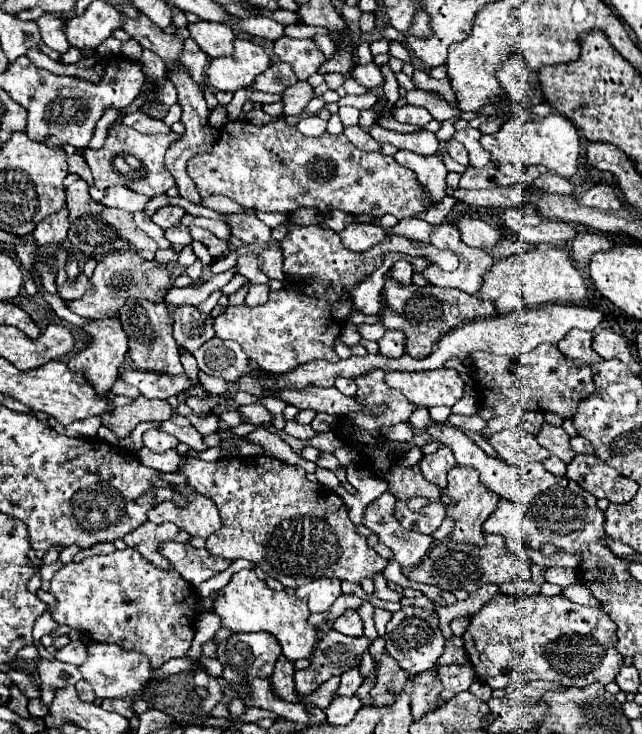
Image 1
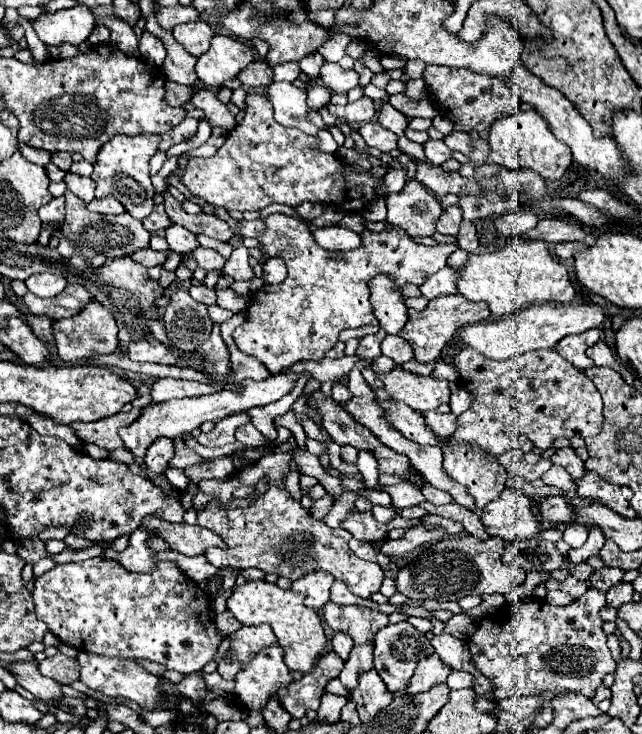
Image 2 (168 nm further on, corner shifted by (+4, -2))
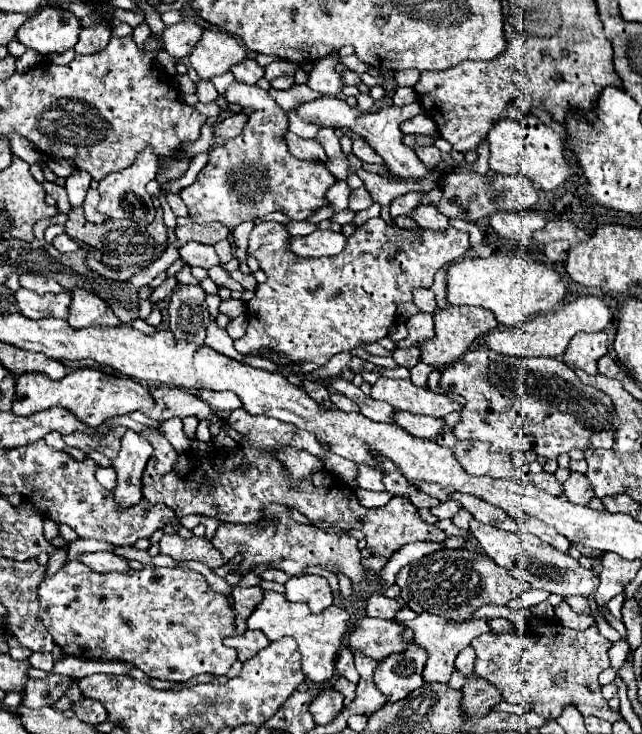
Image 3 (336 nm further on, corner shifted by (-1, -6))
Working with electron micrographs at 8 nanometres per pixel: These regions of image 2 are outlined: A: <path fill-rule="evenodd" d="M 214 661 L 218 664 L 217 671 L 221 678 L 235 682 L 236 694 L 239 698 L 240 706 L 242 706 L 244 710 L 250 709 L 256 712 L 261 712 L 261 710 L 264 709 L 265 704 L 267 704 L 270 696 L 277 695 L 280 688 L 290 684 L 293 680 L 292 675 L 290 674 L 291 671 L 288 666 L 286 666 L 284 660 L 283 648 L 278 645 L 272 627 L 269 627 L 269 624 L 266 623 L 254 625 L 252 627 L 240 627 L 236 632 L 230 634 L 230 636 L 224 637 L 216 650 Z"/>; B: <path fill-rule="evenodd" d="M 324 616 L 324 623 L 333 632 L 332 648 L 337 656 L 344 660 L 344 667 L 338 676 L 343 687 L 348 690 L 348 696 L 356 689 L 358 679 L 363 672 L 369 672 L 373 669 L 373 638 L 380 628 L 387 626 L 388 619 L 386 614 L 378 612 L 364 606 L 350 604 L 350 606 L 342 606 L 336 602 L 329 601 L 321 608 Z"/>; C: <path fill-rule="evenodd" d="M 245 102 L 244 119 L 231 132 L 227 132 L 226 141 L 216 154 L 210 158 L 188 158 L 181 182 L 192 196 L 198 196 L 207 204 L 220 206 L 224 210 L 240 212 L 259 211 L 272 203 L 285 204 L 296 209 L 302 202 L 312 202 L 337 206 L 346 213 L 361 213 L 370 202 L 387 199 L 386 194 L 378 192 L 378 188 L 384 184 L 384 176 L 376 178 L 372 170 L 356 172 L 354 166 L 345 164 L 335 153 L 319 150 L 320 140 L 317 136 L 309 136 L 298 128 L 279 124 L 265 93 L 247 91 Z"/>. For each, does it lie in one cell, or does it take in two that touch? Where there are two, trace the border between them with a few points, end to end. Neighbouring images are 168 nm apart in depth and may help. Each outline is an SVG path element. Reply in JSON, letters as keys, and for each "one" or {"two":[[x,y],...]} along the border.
{"A":{"two":[[277,643],[272,643],[261,650],[235,676],[233,681]]},"B":{"two":[[332,631],[343,630],[352,639],[352,649],[344,660]]},"C":"one"}

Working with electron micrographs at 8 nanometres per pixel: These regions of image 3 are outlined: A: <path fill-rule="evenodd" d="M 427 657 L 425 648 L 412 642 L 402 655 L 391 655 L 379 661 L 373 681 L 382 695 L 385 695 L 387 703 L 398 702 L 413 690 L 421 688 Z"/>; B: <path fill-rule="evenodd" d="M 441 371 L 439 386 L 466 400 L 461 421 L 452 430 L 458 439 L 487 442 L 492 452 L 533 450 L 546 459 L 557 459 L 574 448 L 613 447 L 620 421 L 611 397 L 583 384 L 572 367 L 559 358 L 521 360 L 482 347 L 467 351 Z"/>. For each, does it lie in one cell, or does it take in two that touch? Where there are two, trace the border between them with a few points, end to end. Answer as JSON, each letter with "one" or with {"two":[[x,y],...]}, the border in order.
{"A":"one","B":"one"}

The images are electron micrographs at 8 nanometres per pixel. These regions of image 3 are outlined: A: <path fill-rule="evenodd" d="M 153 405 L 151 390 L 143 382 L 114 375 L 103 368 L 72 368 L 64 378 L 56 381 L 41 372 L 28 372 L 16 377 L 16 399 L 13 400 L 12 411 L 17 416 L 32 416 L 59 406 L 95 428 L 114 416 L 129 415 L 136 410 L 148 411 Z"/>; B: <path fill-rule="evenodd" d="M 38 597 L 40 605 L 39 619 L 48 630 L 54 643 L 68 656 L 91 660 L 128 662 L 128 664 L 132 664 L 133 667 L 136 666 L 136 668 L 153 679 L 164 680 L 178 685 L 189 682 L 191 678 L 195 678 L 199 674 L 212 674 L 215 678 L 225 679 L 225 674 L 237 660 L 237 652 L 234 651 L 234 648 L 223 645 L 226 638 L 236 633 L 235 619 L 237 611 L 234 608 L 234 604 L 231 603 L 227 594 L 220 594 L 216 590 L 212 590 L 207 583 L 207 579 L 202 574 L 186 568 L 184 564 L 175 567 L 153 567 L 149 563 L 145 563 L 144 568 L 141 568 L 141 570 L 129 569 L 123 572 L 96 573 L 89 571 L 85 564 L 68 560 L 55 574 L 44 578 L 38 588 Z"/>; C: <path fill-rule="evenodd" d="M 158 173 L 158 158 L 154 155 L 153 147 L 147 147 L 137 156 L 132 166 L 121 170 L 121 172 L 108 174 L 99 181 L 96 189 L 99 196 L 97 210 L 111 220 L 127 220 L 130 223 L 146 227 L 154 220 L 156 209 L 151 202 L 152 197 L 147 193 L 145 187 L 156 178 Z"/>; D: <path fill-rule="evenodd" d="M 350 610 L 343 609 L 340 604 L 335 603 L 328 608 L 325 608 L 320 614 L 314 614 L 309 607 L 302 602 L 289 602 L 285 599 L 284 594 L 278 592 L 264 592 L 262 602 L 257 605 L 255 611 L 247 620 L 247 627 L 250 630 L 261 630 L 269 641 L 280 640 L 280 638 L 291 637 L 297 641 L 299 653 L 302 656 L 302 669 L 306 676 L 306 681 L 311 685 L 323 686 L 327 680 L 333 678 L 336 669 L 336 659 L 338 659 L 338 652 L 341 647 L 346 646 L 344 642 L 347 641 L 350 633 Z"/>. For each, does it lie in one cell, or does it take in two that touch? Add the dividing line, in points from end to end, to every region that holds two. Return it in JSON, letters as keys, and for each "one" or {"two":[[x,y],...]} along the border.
{"A":"one","B":"one","C":"one","D":"one"}

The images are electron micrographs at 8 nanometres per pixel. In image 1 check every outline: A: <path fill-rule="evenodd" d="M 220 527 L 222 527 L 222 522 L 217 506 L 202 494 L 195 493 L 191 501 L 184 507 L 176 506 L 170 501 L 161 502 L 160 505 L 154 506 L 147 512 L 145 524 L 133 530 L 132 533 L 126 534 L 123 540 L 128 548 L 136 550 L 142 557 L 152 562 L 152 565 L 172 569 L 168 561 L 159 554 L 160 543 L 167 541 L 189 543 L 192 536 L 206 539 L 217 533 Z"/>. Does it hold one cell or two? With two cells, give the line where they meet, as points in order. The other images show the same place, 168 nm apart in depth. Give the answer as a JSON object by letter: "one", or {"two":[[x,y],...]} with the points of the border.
{"A":{"two":[[147,521],[151,520],[155,523],[171,521],[191,536]]}}

